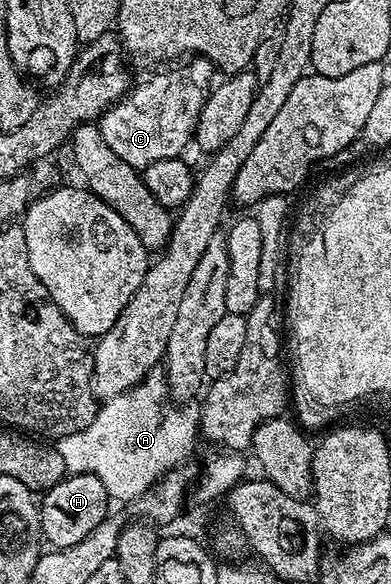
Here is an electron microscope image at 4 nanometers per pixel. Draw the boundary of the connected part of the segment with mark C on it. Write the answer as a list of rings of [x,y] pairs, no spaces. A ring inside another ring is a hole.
[[[193,57],[189,66],[176,64],[165,74],[156,74],[137,90],[129,89],[120,101],[108,107],[98,119],[102,140],[110,144],[110,152],[122,156],[126,164],[143,168],[154,160],[181,157],[188,142],[193,141],[198,116],[204,107],[204,99],[210,93],[214,67],[206,58]]]

